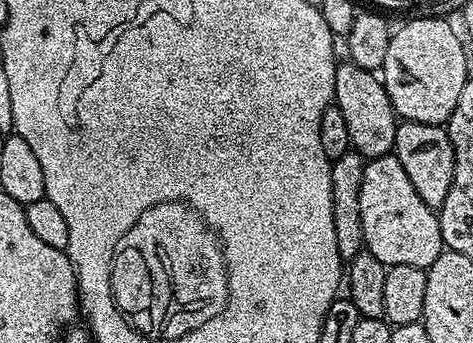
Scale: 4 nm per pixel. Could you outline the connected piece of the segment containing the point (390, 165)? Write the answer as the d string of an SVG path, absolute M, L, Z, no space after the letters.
M393 154L366 161L364 182L360 182L360 226L364 230L365 251L376 254L376 258L380 258L380 262L387 266L407 264L427 269L444 250L438 212L428 207L420 194L416 194L408 174L404 174L404 166L400 166Z

